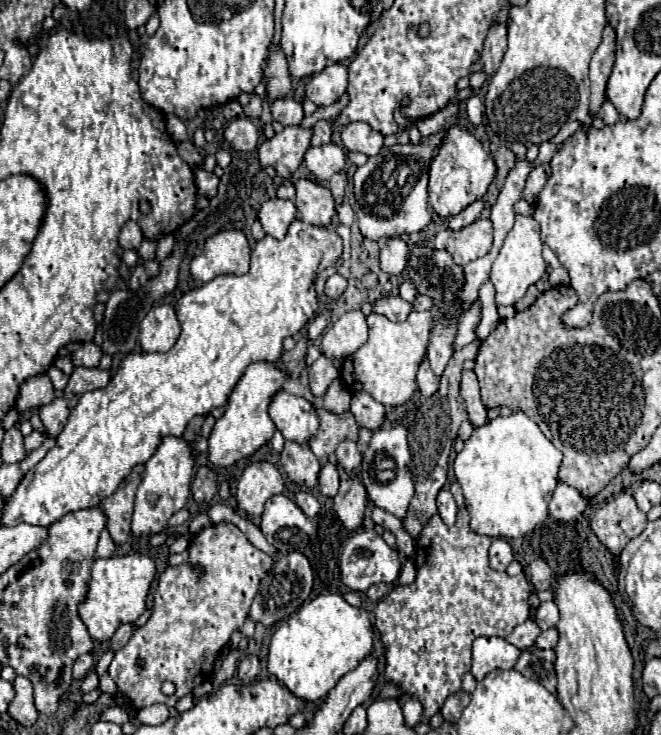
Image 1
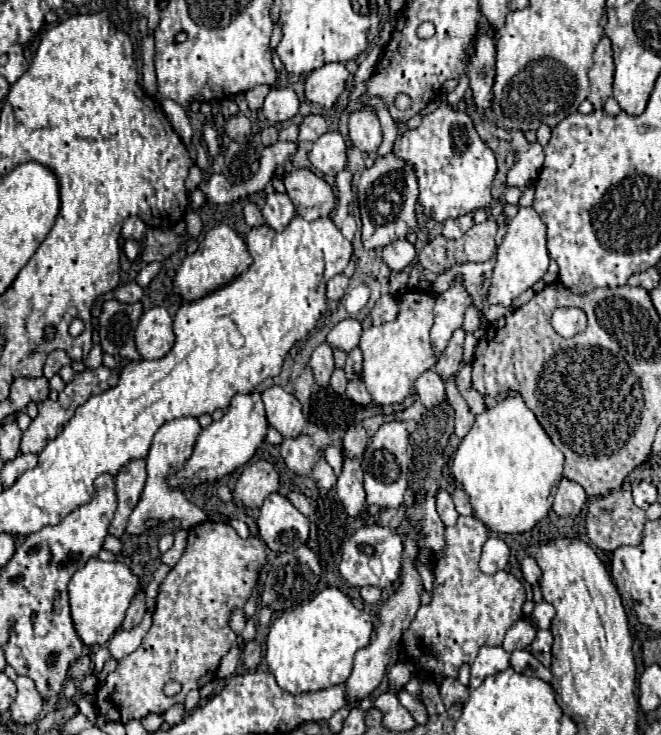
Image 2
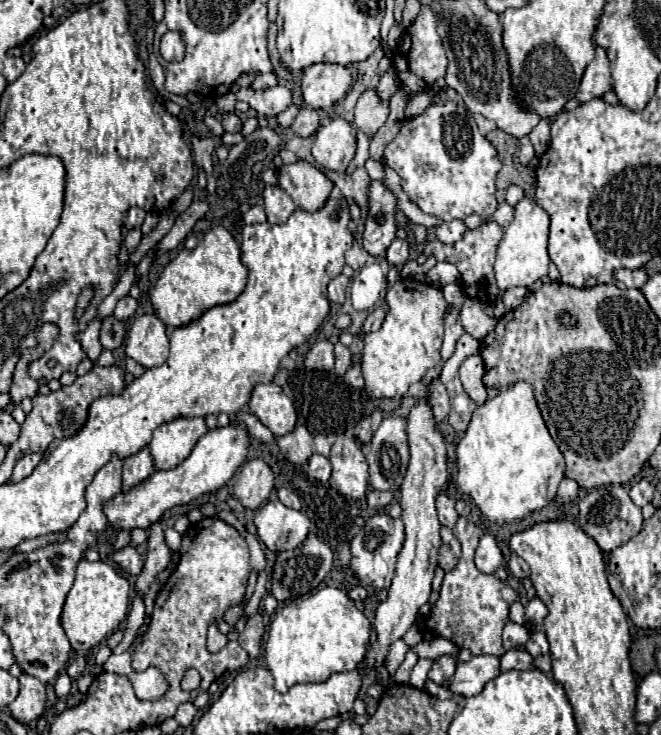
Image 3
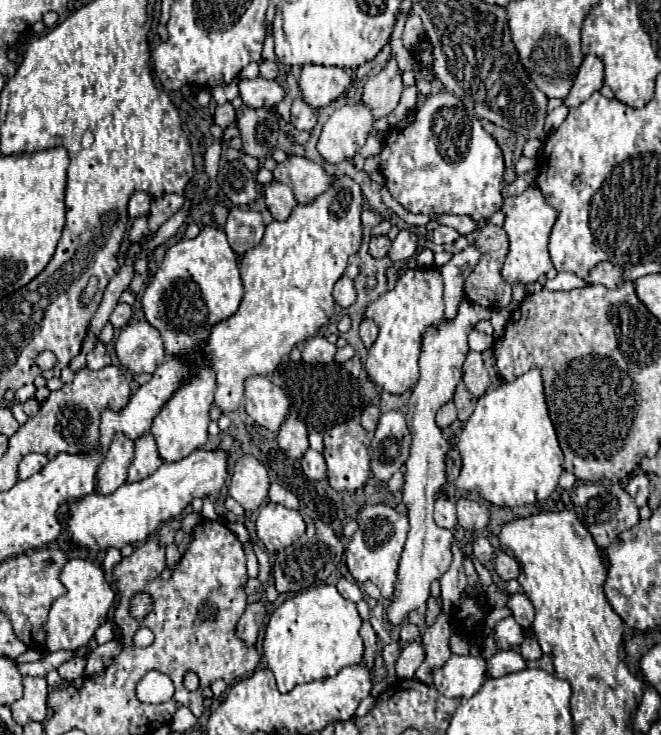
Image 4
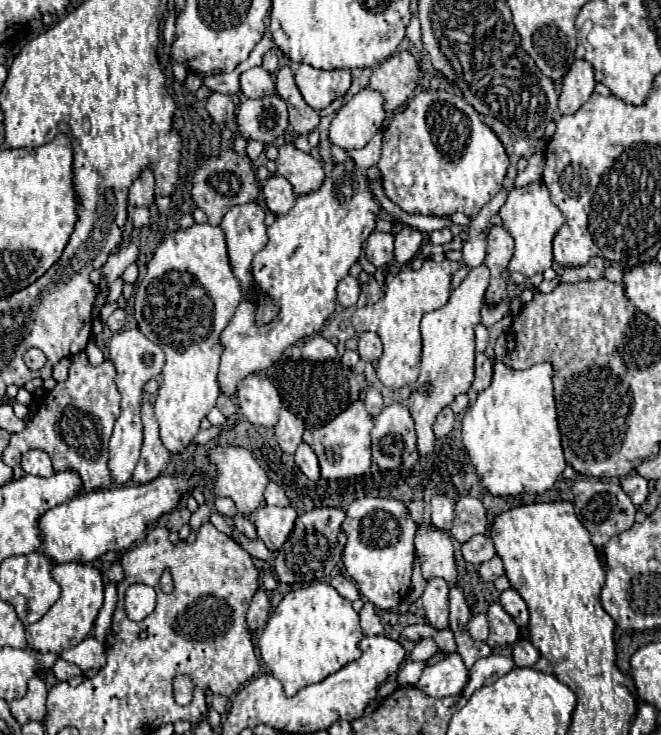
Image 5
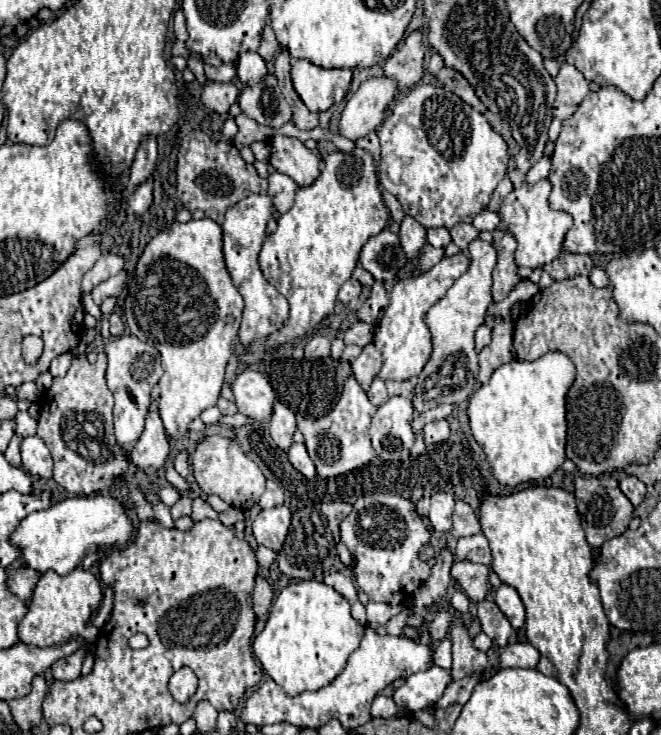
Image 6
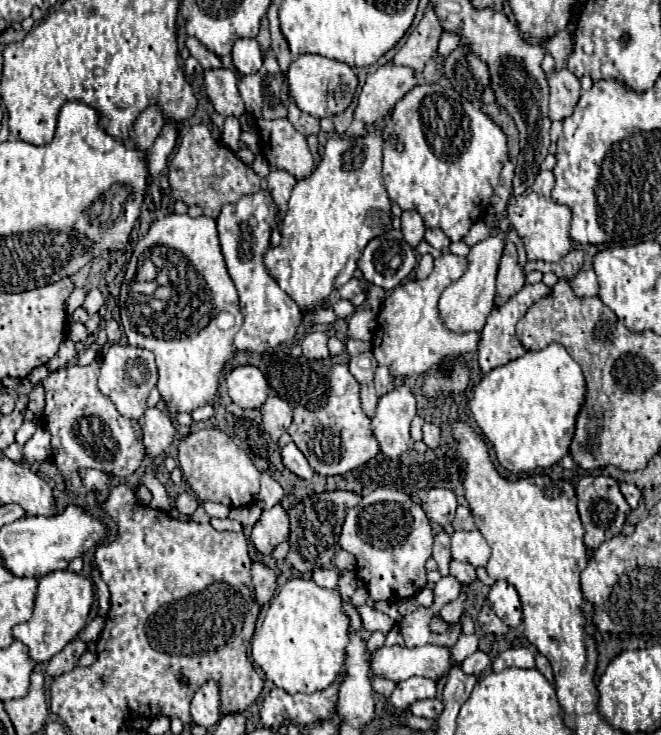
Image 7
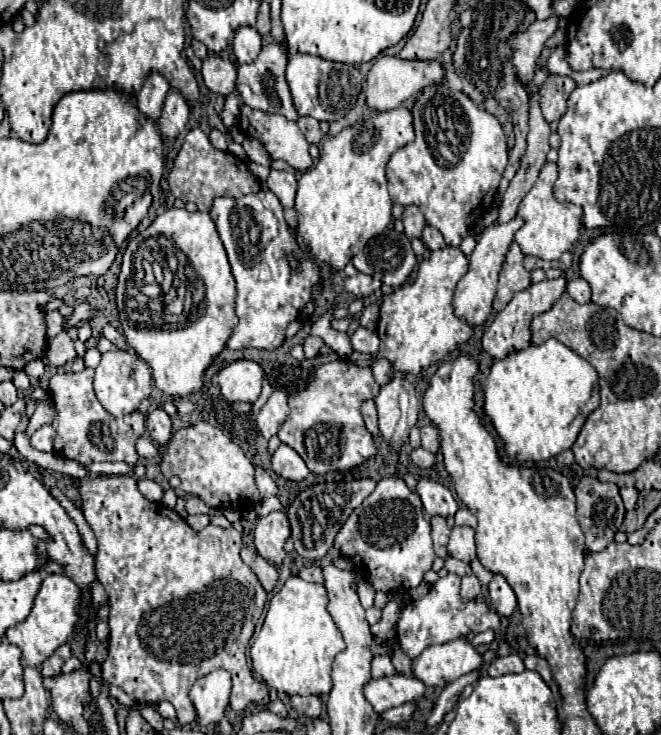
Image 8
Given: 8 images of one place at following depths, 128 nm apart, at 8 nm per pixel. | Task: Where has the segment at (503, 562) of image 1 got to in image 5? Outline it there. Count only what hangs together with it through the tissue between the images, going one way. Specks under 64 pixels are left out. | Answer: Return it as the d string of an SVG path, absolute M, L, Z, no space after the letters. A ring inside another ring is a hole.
M484 534L470 538L470 540L462 546L462 556L464 556L464 560L470 562L470 564L474 564L474 566L490 560L494 554L496 554L496 552L494 552L494 544L492 544L492 540L490 540L488 536L484 536Z

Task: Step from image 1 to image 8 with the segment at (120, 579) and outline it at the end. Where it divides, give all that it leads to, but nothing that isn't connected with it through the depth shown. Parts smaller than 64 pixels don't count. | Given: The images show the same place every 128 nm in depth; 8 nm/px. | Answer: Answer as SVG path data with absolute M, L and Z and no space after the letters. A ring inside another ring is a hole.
M48 574L42 580L40 592L34 600L34 608L26 622L20 622L8 628L6 638L22 650L22 666L40 666L48 660L62 644L68 642L70 634L74 632L80 616L76 608L80 606L80 588L76 582L64 574Z

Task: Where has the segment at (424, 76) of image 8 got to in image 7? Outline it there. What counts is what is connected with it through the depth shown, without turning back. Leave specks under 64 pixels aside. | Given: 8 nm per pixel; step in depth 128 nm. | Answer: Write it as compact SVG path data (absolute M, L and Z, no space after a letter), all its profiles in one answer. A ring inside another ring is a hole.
M394 64L380 66L376 72L368 74L358 96L354 118L368 126L380 122L390 114L394 104L414 86L416 78L412 68Z

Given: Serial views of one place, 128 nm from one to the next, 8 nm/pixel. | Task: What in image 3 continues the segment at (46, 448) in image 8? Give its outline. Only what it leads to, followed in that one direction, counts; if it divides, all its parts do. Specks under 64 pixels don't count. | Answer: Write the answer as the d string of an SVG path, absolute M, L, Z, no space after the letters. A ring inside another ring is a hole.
M26 454L26 456L22 456L22 458L16 462L16 466L14 466L14 472L12 472L12 476L10 476L10 482L20 482L22 478L30 476L32 470L38 466L40 460L42 460L42 454Z

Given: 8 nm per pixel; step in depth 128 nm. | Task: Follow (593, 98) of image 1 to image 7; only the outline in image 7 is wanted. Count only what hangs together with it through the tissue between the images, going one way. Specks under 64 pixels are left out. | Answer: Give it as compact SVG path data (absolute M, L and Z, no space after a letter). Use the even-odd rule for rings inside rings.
M570 70L550 74L550 120L564 120L580 100L580 80Z

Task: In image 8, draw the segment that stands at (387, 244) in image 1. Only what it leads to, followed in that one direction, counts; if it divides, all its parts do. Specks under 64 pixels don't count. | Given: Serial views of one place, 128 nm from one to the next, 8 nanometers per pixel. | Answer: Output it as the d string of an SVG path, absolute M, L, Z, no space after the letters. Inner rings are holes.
M406 206L404 214L402 214L402 222L404 222L404 234L412 240L412 238L420 238L426 220L422 216L422 212L418 210L418 206Z

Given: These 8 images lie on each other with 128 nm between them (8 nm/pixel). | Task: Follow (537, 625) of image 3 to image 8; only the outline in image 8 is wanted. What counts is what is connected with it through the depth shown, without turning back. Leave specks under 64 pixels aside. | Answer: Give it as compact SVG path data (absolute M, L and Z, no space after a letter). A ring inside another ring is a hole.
M496 574L488 586L488 596L492 606L496 608L496 612L504 618L512 618L518 612L518 602L516 602L516 594L510 588L510 584L506 582L504 576Z

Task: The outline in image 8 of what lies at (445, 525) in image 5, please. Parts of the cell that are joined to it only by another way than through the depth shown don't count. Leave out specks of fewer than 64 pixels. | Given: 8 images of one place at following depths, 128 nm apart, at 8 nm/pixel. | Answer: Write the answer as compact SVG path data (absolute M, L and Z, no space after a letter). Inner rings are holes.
M422 478L418 482L418 494L422 498L422 504L430 516L442 516L442 518L452 518L458 510L458 502L454 500L452 492L438 484L436 480Z

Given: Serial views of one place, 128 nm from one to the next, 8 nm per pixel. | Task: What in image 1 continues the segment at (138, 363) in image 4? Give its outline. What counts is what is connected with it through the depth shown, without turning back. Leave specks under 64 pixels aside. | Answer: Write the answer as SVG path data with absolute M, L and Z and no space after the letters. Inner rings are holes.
M172 306L152 308L140 324L140 344L146 352L168 352L180 336L180 322Z

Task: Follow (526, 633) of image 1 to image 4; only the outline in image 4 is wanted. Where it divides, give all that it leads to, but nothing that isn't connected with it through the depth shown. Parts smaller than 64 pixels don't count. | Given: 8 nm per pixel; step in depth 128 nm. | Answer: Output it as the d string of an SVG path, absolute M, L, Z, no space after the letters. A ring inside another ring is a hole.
M508 616L496 624L496 644L500 650L518 648L522 644L522 640L524 640L524 632L512 616Z

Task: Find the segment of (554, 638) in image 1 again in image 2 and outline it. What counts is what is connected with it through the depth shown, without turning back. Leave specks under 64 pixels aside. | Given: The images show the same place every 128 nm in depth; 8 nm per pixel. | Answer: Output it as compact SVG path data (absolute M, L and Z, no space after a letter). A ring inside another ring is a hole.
M538 630L534 642L532 642L532 652L540 652L540 654L548 654L552 646L552 634L550 630Z

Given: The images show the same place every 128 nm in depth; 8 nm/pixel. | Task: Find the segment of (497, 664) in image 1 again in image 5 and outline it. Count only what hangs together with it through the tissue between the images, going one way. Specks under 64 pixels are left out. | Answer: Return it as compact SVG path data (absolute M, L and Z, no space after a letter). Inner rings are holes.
M448 654L442 662L424 668L418 688L424 690L428 696L446 698L462 694L466 682L468 682L468 668L462 656Z

